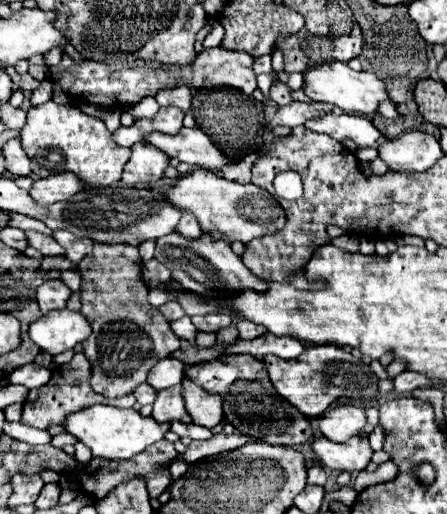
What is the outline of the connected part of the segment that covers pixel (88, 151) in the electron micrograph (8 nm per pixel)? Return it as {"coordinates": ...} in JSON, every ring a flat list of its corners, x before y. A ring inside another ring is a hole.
{"coordinates":[[52,100,28,110,26,126,20,132,20,142,32,162,32,174,38,178,74,172,86,184,110,186,122,178,124,164,130,158,130,148,116,146,102,120,86,116,76,106,56,104]]}

